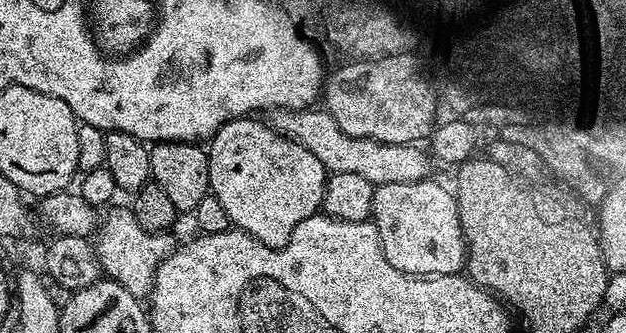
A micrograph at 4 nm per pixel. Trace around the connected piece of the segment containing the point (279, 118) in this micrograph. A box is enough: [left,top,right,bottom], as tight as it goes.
[271,110,435,186]

